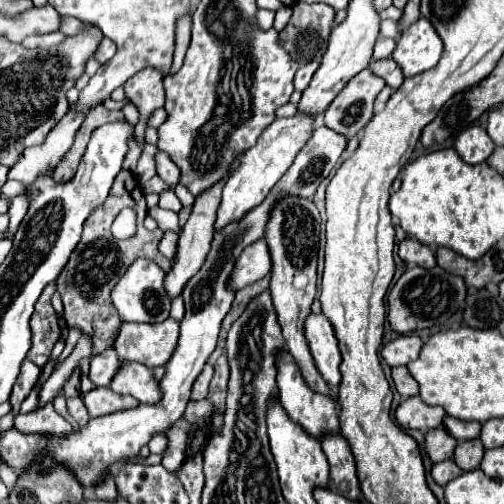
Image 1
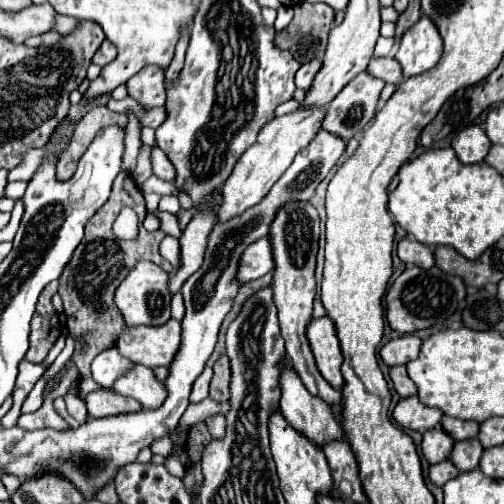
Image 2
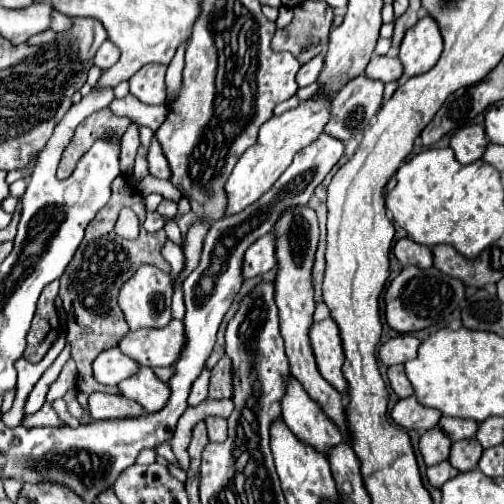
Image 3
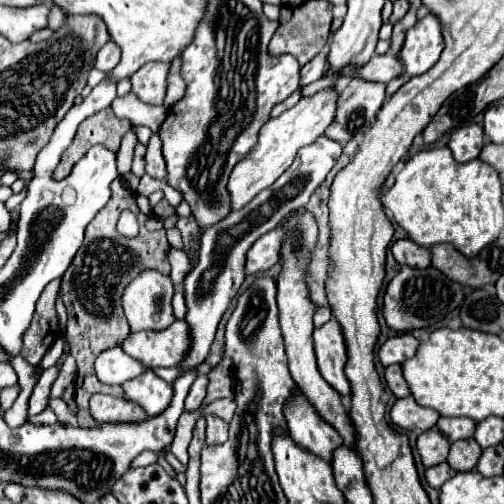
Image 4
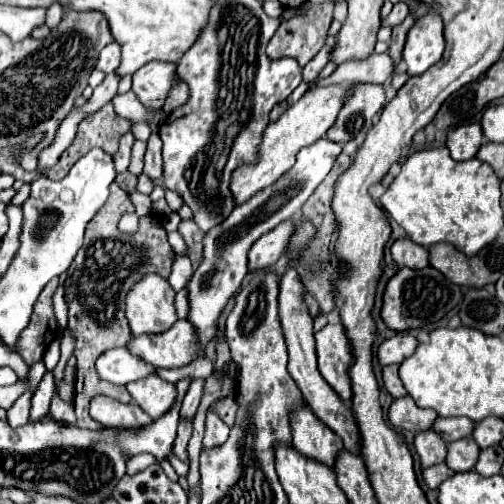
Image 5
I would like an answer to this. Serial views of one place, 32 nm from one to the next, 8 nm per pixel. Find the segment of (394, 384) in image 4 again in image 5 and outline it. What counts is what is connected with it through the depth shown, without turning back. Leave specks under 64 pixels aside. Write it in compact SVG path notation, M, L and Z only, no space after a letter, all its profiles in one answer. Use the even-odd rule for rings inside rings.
M390 364L382 370L382 384L386 388L386 392L392 396L392 398L402 398L406 396L404 392L404 386L400 384L400 378L398 378L398 366L396 364Z

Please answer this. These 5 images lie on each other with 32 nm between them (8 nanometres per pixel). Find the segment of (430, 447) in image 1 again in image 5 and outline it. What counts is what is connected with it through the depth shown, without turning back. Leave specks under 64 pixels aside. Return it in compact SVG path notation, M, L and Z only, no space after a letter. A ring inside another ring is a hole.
M430 430L416 434L416 438L414 438L414 450L420 456L422 468L440 464L446 458L446 442L440 440L440 436L436 436Z

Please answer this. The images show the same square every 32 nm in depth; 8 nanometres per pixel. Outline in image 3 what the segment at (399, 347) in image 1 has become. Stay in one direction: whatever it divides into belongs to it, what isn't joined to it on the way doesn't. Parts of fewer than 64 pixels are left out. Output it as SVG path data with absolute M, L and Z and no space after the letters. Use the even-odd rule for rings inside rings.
M402 334L396 338L390 338L386 344L380 346L380 360L384 366L392 366L392 364L404 364L406 360L412 360L418 352L420 340L412 334Z

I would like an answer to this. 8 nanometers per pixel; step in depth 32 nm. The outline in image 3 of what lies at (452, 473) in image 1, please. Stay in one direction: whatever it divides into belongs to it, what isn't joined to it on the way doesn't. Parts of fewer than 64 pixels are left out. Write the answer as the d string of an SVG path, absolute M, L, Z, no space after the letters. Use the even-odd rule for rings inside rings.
M440 462L440 464L430 466L430 468L426 470L426 478L428 478L428 482L430 482L434 488L442 488L442 484L444 484L446 480L454 478L456 474L458 474L458 470L452 468L448 462Z

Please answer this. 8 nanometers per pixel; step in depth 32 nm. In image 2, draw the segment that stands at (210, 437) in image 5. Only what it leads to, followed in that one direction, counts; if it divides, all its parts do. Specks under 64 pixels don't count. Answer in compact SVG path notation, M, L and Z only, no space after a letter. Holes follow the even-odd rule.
M212 416L212 418L208 418L206 426L208 426L212 438L224 438L224 430L226 430L226 418L224 416Z

